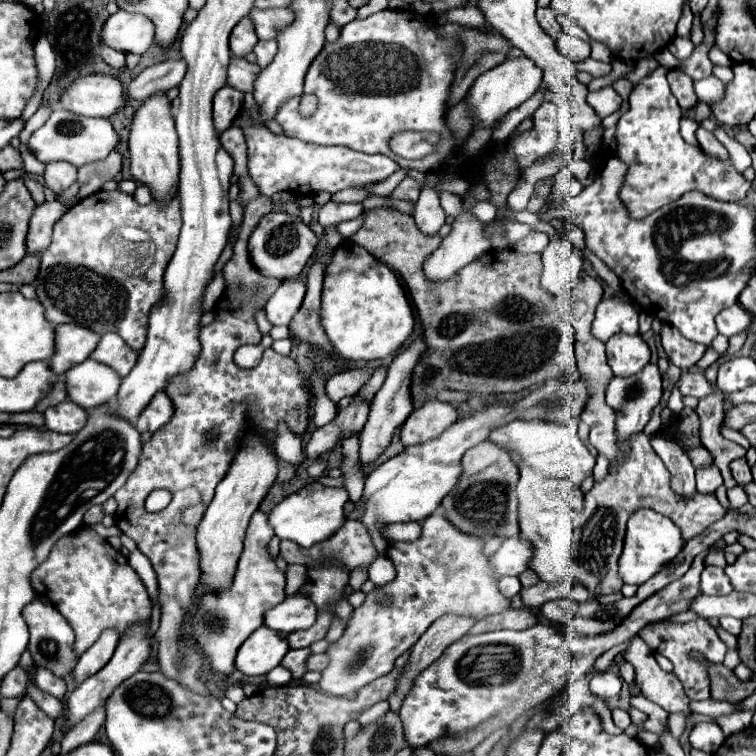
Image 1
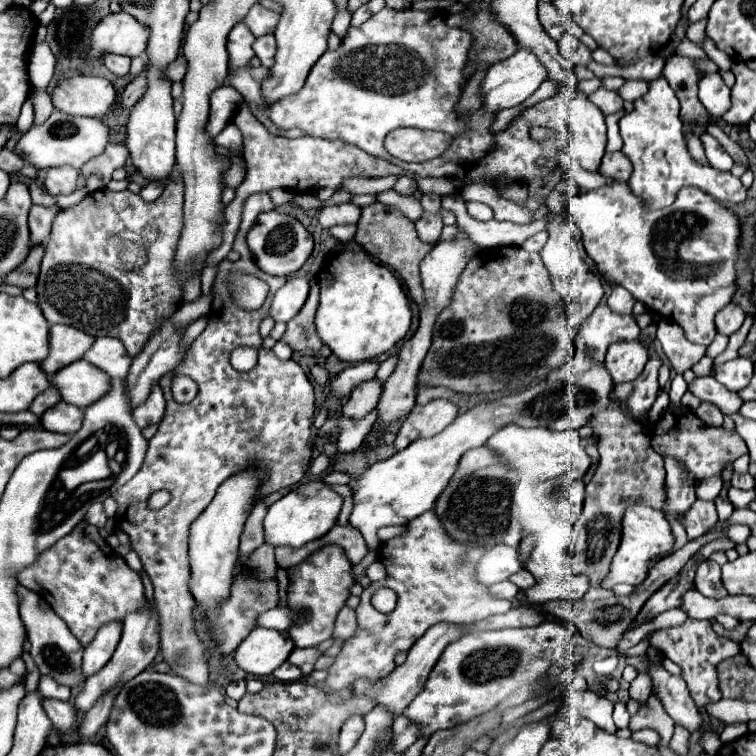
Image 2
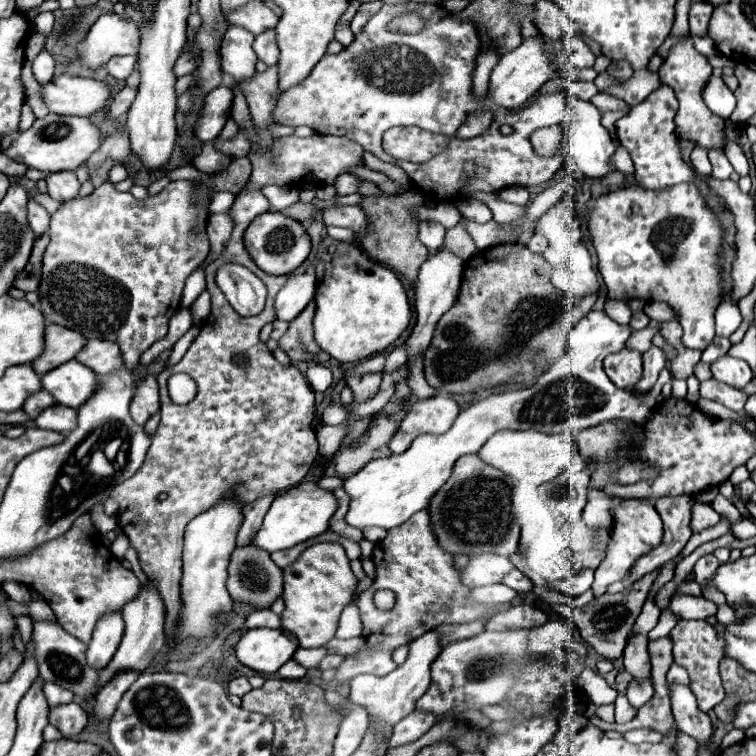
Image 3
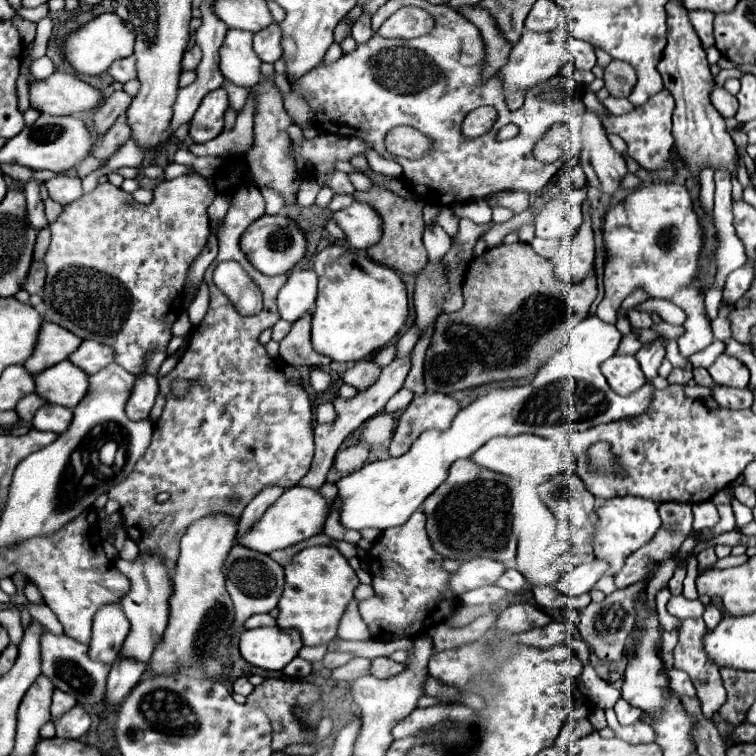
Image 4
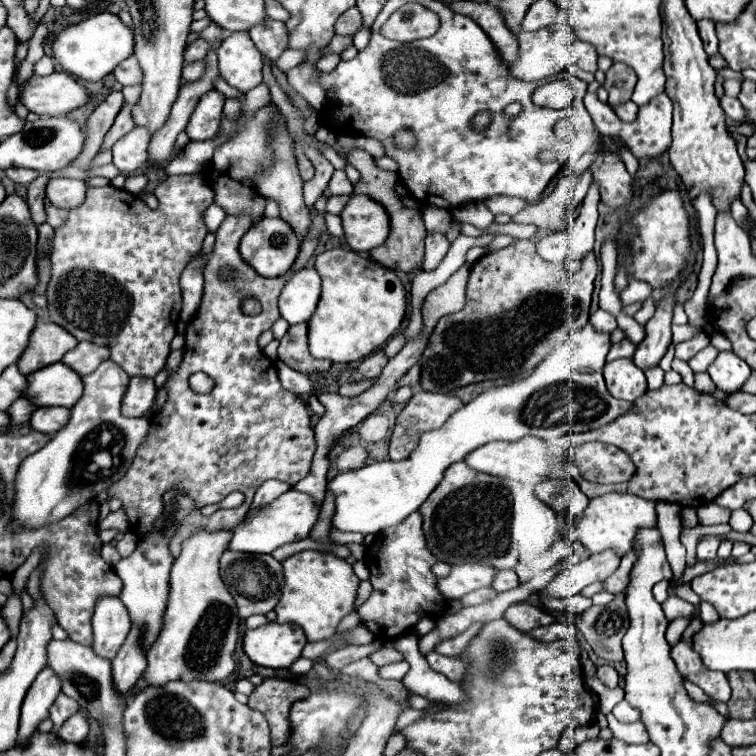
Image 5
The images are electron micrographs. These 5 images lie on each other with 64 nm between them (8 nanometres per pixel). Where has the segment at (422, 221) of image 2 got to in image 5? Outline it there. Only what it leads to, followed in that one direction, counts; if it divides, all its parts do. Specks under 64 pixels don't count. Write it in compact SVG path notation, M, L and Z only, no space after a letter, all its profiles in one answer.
M440 232L428 234L426 236L426 256L424 256L422 270L428 270L428 272L434 270L442 262L442 258L446 256L448 248L450 248L450 242L444 234L440 234Z

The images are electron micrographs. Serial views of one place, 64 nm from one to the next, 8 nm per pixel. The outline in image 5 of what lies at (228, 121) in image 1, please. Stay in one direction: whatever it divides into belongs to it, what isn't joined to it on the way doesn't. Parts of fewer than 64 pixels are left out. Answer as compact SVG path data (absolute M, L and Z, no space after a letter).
M212 90L212 92L206 92L190 122L188 122L188 128L186 128L186 134L190 136L190 140L210 140L218 134L220 130L220 122L222 122L222 106L224 106L224 100L226 96Z

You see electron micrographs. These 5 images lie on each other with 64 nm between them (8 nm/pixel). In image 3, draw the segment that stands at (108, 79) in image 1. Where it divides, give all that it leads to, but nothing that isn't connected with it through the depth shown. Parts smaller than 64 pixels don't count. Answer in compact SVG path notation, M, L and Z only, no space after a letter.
M58 76L44 86L44 100L50 112L70 116L92 116L100 112L110 98L110 86L92 78Z

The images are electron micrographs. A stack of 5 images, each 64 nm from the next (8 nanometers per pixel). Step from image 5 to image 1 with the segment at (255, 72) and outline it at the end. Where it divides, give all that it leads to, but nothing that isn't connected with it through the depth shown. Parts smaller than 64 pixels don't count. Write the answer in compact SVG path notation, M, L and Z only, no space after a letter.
M244 16L232 30L230 34L230 50L236 56L246 56L252 52L252 48L256 46L258 36L254 32L254 24L250 20L250 16Z

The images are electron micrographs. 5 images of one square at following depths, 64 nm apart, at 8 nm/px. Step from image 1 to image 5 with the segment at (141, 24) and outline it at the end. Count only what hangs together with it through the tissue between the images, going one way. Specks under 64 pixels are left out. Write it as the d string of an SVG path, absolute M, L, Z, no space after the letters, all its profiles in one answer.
M102 12L96 14L80 24L64 28L58 36L56 42L52 44L54 50L54 62L60 64L66 72L80 80L102 80L106 74L116 68L122 60L132 56L132 28L126 26L116 14Z

